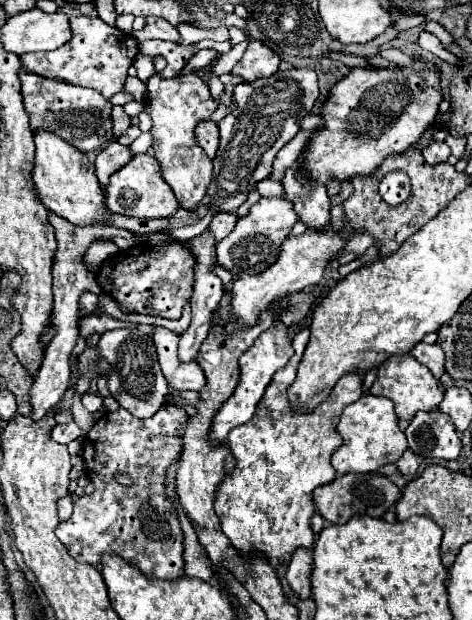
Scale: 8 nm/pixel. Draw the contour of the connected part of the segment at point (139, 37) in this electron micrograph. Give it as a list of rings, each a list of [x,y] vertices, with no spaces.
[[[149,16],[147,18],[147,26],[141,32],[132,32],[131,36],[137,42],[145,42],[145,40],[167,40],[167,42],[179,42],[181,36],[177,32],[177,28],[173,24],[169,24],[163,18],[155,18]]]

